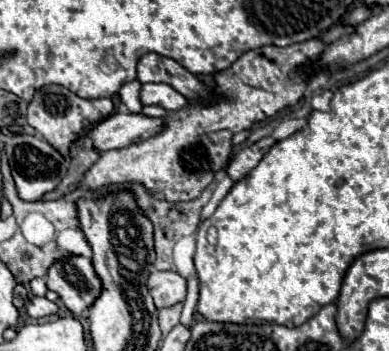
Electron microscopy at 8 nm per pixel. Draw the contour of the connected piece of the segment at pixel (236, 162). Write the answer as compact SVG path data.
M263 137L263 139L259 139L257 143L253 143L251 147L241 149L241 151L233 157L233 161L231 161L229 169L227 169L229 177L231 177L233 181L239 181L241 177L245 177L253 167L259 165L259 161L261 161L263 155L271 149L273 143L275 143L273 137Z

